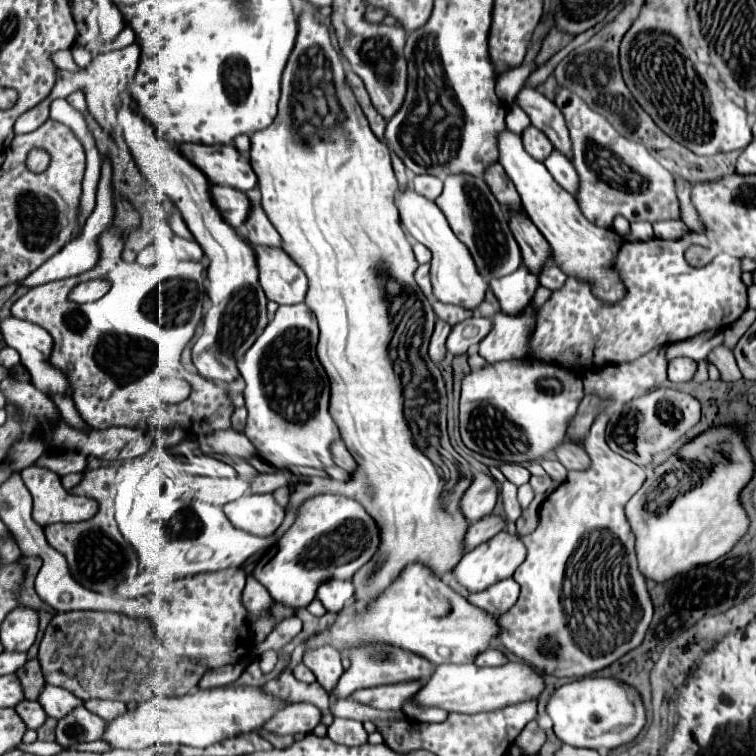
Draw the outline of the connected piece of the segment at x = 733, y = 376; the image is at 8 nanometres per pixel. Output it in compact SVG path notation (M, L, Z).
M724 344L716 346L712 352L716 352L716 358L712 356L712 364L720 370L722 380L740 380L742 378L742 374L740 374L740 370L736 366L736 360L734 360L732 352Z

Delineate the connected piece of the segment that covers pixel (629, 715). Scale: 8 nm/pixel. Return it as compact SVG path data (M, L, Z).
M580 678L556 688L546 704L546 712L554 722L554 734L570 746L612 750L620 744L628 744L638 736L646 722L646 710L640 696L634 690L634 704L628 698L630 686L620 684L614 678Z

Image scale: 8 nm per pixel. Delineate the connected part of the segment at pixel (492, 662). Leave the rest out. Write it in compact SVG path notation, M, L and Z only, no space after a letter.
M484 650L484 652L480 652L478 656L476 656L476 660L474 660L474 664L476 666L502 666L502 664L506 664L508 662L508 658L500 652L500 650Z

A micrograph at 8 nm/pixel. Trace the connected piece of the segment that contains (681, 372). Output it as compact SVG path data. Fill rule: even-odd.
M674 358L668 364L668 382L672 382L672 384L690 382L696 374L696 368L698 368L698 364L690 358Z

